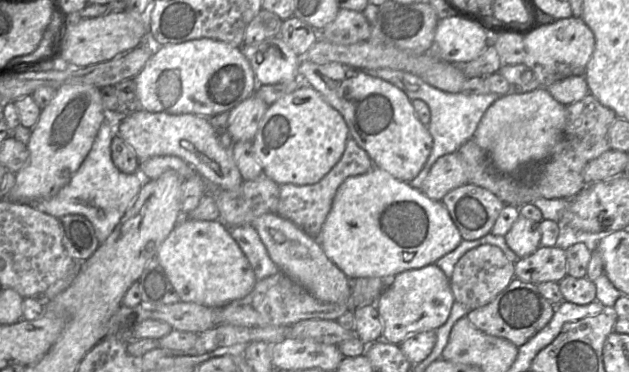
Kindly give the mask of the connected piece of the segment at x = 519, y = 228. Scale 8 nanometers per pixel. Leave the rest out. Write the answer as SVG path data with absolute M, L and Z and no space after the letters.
M520 216L504 238L508 247L519 258L529 256L541 246L539 223Z

